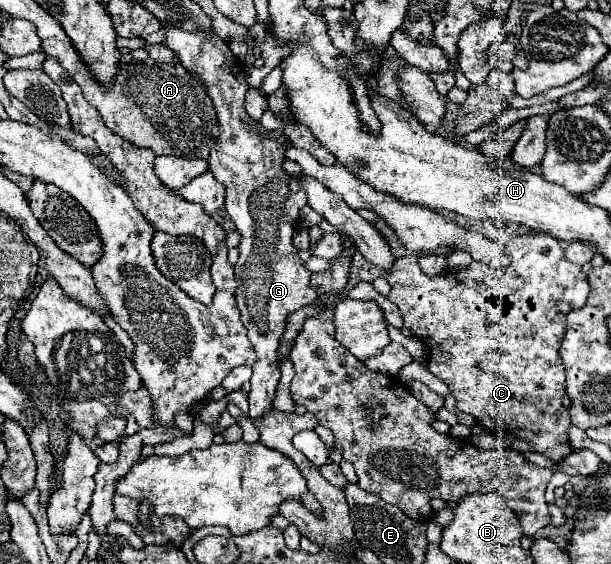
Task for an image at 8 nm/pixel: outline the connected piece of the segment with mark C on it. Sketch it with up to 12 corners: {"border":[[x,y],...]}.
{"border":[[559,240],[511,266],[385,274],[457,410],[559,464],[565,318]]}

